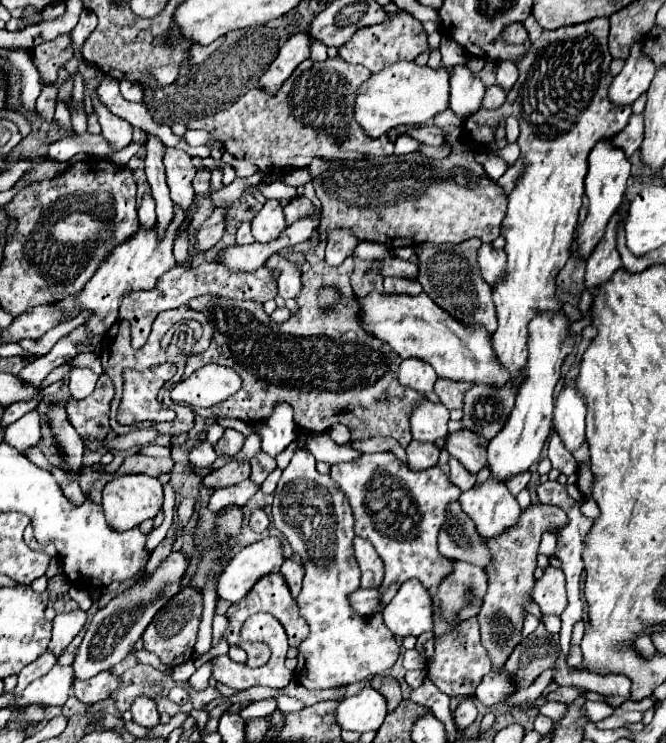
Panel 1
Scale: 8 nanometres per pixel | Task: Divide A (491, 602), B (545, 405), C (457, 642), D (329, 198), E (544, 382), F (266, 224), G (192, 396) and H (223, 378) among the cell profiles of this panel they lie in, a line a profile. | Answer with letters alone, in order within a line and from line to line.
A
B E
C
D
F
G H

